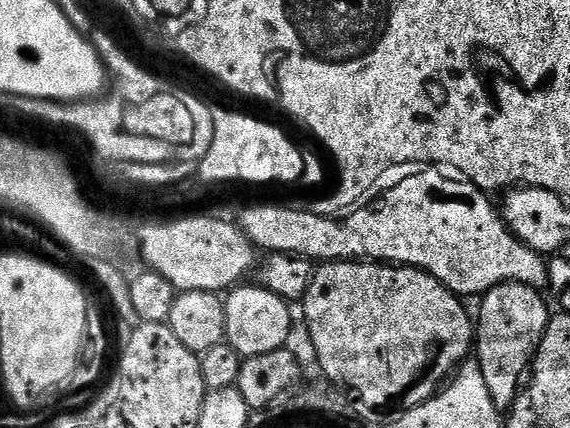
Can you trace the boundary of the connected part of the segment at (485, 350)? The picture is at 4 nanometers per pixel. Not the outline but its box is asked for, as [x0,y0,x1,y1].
[474,282,550,412]

